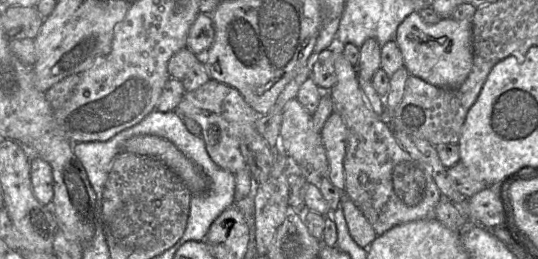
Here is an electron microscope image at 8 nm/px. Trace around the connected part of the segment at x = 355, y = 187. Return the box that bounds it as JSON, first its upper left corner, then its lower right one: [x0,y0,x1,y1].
[328,38,442,236]

